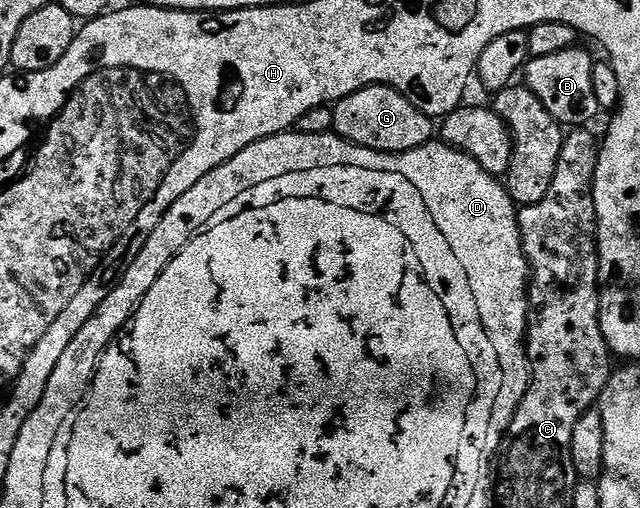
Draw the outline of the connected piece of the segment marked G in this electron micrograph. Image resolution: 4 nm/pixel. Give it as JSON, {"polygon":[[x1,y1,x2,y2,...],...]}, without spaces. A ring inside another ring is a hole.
{"polygon":[[364,87,335,104,333,131,356,147,402,155,404,151,419,149,430,142,435,135,435,123,430,116,415,109,415,105,411,105,411,101,407,101,407,97,394,87]]}

